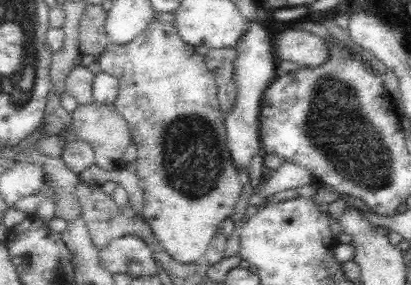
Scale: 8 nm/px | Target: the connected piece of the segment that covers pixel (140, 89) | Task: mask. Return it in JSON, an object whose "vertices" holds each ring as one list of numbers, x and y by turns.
{"vertices":[[153,18,152,22,128,44,118,45,111,43,104,52,95,58,95,63,98,64,102,71,118,77,120,90,118,90,118,98,116,98,114,105,116,105,116,109,120,111,124,119,128,121,131,139,137,144,137,176,139,178,139,186,144,191,143,213,146,223,151,227,156,241,170,255,172,260,180,264,201,262,204,259,204,254,206,254,215,230,232,212,232,207,236,204,236,200,241,196,243,190,242,186,238,183,237,170,232,166,232,159,228,152,224,118,219,111,217,99,217,84,213,74,206,66,205,56,198,55,194,46,182,40,182,37,178,34,178,29,176,29,173,23,166,23,158,18]]}

